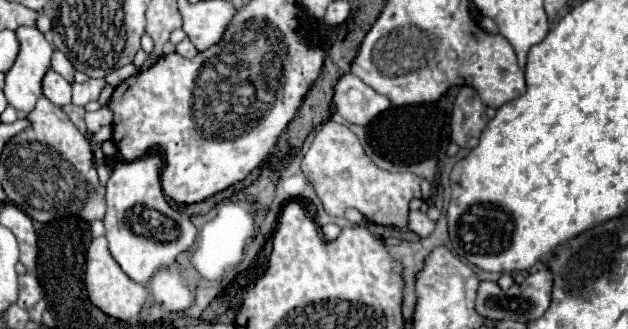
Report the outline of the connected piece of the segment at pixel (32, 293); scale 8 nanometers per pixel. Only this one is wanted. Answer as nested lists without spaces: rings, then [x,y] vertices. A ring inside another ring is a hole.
[[[23,274],[19,276],[19,306],[29,310],[41,300],[43,292],[39,286],[39,280],[33,274]]]

